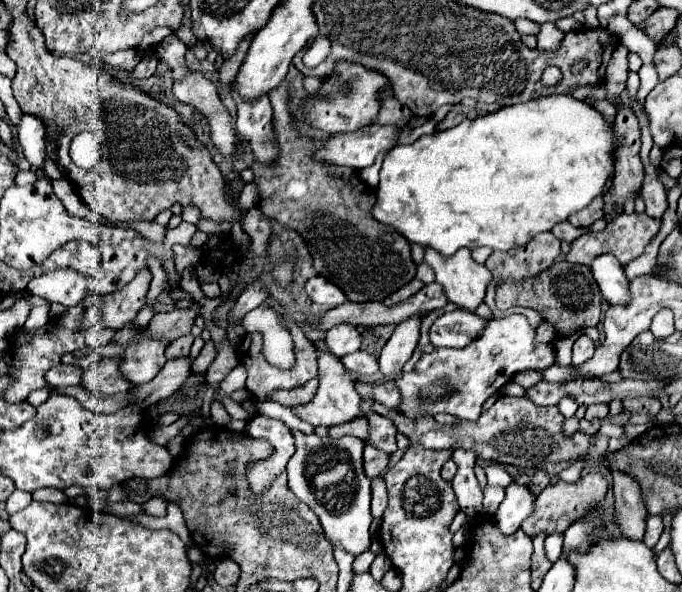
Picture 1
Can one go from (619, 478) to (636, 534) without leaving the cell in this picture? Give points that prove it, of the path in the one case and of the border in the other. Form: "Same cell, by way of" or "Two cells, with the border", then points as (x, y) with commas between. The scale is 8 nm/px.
Same cell, by way of (634, 516)

